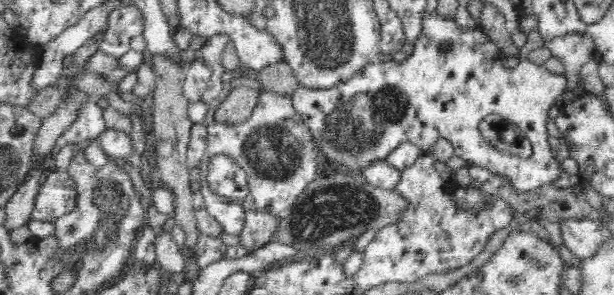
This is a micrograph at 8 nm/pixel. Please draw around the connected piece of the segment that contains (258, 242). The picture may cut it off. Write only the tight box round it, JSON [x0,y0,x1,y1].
[238,208,279,253]

